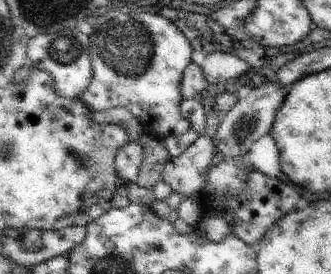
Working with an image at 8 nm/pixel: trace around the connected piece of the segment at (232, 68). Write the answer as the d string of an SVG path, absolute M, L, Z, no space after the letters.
M215 51L202 60L201 70L213 90L221 89L228 80L247 74L250 66L238 56Z

